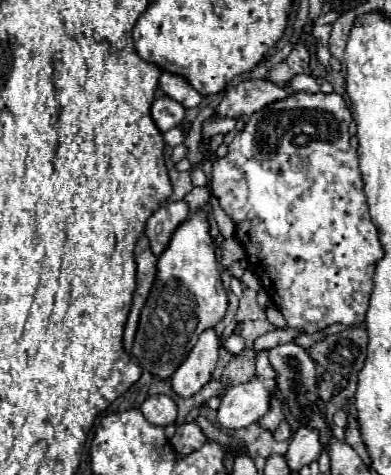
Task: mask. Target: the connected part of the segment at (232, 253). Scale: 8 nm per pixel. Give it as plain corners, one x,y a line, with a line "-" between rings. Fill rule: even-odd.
235,237
225,239
225,249
223,249
223,265
229,269
229,265
234,261
244,259
246,257
242,245
235,241

